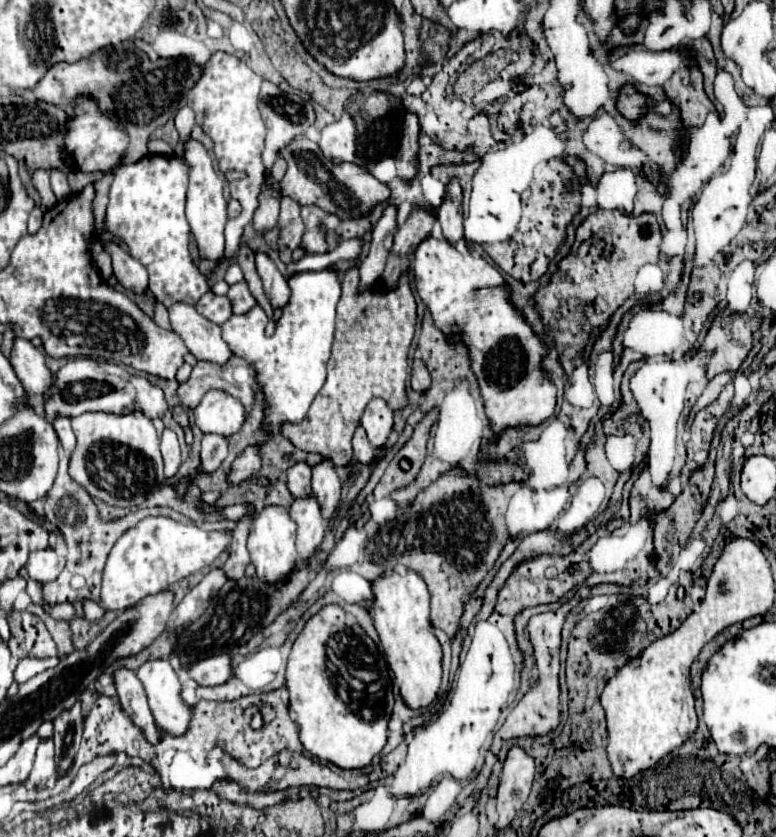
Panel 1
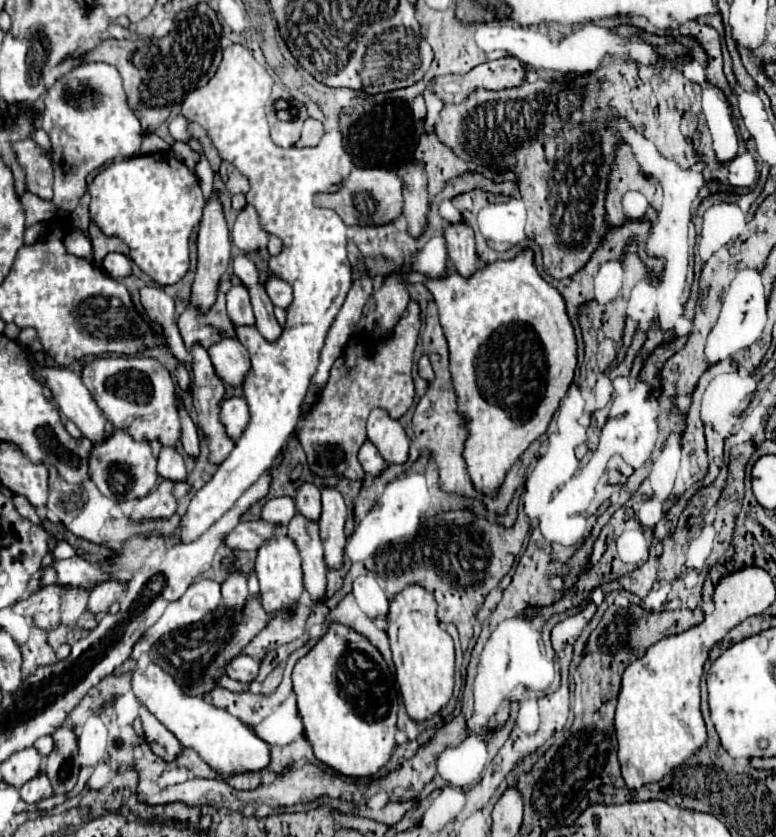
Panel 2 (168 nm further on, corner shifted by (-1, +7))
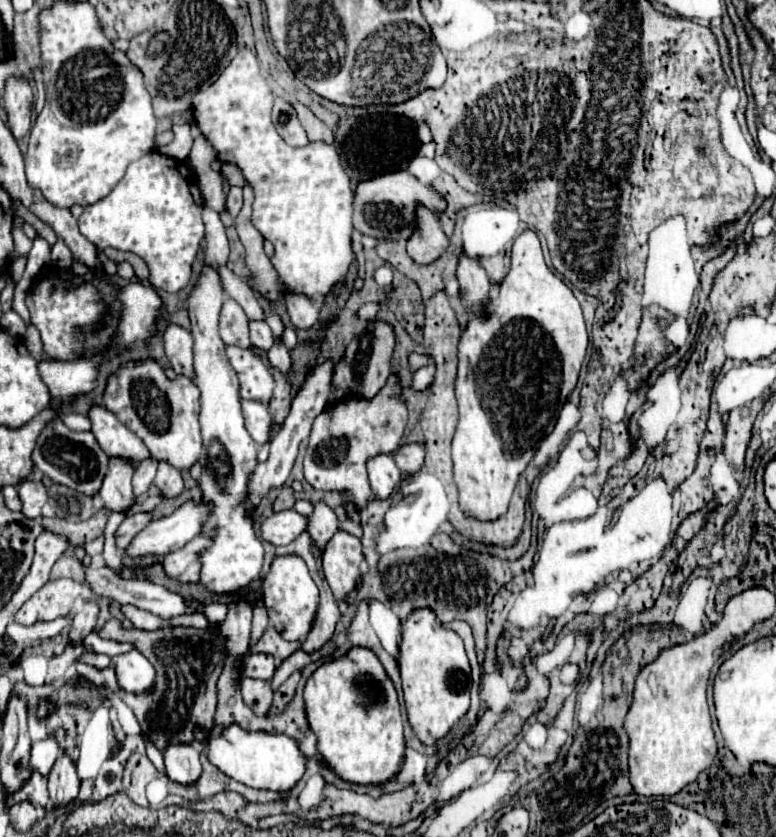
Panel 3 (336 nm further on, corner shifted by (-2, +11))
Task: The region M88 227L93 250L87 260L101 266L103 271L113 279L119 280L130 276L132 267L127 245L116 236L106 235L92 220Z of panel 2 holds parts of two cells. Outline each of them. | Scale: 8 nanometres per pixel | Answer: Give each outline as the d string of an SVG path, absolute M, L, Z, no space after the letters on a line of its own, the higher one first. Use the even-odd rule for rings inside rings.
M92 220L88 227L93 250L92 255L90 255L87 260L90 260L91 263L101 266L101 261L104 259L104 256L113 252L123 253L123 255L129 256L129 248L127 248L127 245L125 245L120 238L106 235Z
M108 253L101 261L101 268L113 279L119 280L122 277L130 276L132 273L129 259L129 256L123 255L123 253Z

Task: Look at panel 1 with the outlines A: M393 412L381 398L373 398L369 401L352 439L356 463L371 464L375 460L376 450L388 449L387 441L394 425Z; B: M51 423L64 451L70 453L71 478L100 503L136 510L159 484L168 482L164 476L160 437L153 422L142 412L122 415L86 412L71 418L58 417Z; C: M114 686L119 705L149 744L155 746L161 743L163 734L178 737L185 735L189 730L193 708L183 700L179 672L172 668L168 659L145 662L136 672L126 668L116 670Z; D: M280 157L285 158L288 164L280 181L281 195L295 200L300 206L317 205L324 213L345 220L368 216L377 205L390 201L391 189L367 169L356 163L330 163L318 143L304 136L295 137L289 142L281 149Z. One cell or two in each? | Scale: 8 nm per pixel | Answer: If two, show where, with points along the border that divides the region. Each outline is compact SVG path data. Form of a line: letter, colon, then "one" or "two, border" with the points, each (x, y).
A: two, border (360, 424), (368, 441), (376, 449)
B: two, border (70, 418), (72, 432), (75, 436), (75, 446), (69, 452)
C: two, border (136, 672), (136, 678), (144, 690), (154, 723), (162, 734)
D: one

